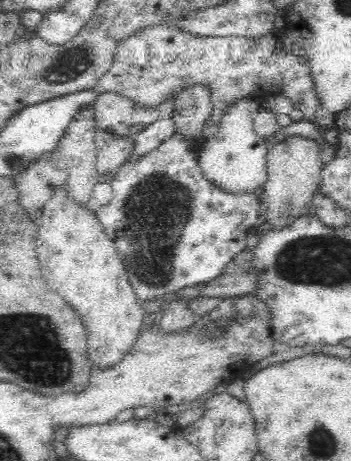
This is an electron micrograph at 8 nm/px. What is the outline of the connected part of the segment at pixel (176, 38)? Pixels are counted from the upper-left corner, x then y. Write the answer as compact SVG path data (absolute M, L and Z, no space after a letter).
M154 24L138 29L132 35L122 38L116 46L112 65L108 71L98 79L93 91L102 93L116 93L129 99L137 107L158 107L162 101L170 99L172 95L178 95L190 85L206 85L212 95L212 112L210 118L204 123L201 133L204 139L216 136L220 120L227 112L246 96L258 95L260 91L274 91L290 99L299 111L304 113L304 120L317 126L334 127L335 115L324 112L320 102L316 100L312 76L308 74L308 67L304 67L298 57L292 53L282 51L282 37L273 31L270 34L250 36L226 36L226 37L196 37L191 33L181 33L169 24Z

